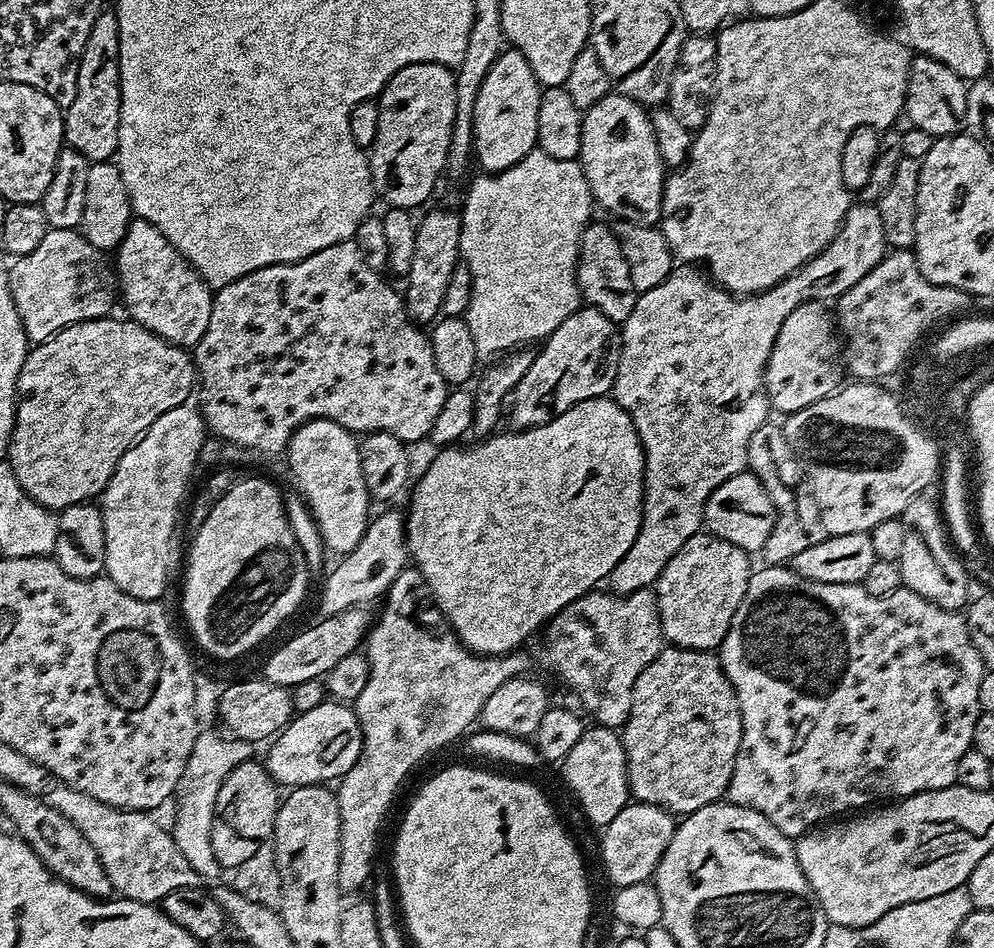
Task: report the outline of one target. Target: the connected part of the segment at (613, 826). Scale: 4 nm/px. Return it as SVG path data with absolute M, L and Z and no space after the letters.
M629 802L614 814L614 822L603 825L604 837L600 840L600 856L604 859L604 872L612 886L634 886L634 882L651 881L656 867L670 846L670 838L676 832L677 821L673 813L653 804Z

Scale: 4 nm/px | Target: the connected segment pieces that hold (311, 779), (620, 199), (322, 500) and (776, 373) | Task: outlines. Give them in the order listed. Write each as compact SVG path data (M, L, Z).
M328 698L312 710L293 715L288 727L268 746L266 767L277 785L288 790L308 784L327 785L345 776L360 757L361 726L353 707Z
M610 94L602 98L602 102L594 102L594 106L587 108L583 118L582 146L578 159L580 165L584 167L593 201L599 207L601 204L606 211L613 212L613 217L629 220L631 224L659 225L664 201L666 169L658 154L658 142L654 142L654 130L650 126L650 115L645 105L625 96Z
M311 420L294 433L286 449L287 456L292 476L312 507L312 516L325 546L337 554L354 550L370 519L370 497L362 474L357 437L338 426L338 422Z
M819 300L803 303L792 310L783 322L778 338L775 339L774 350L768 359L764 373L764 386L767 390L769 405L781 414L797 412L836 391L844 380L844 363L842 342L831 309Z

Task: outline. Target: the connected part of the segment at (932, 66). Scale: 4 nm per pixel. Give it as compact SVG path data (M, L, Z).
M917 55L910 66L904 112L912 119L909 120L911 127L926 130L934 138L955 136L965 131L967 93L968 84L950 66L929 56Z

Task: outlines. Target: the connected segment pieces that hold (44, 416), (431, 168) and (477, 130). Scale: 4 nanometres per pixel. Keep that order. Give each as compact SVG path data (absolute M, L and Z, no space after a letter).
M123 318L124 320L112 319L87 320L86 322L66 326L46 342L35 345L29 351L28 357L22 362L22 370L18 374L18 382L16 383L18 393L16 424L12 428L12 441L8 444L6 460L7 463L12 465L14 478L18 478L22 490L26 494L30 494L30 498L34 498L34 502L38 502L43 508L63 510L75 504L86 504L95 501L108 485L108 480L114 474L122 454L126 454L126 450L144 435L145 430L154 422L158 422L158 418L162 418L162 414L166 414L166 410L183 408L191 401L188 400L191 396L193 399L198 377L193 357L185 349L166 342L161 336L156 336L131 318Z
M411 64L390 78L378 97L378 134L370 149L372 186L377 197L393 208L416 210L432 196L436 183L445 175L451 128L455 122L455 75L453 69L440 64Z
M516 48L501 51L482 80L474 102L473 145L475 163L481 164L483 171L495 174L522 162L526 154L537 147L538 106L542 86L536 81L530 62Z

